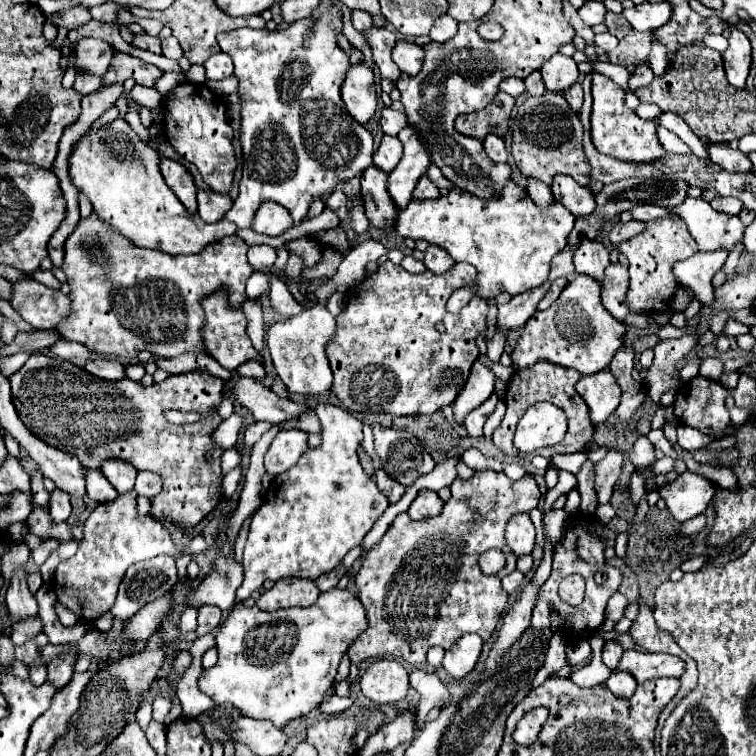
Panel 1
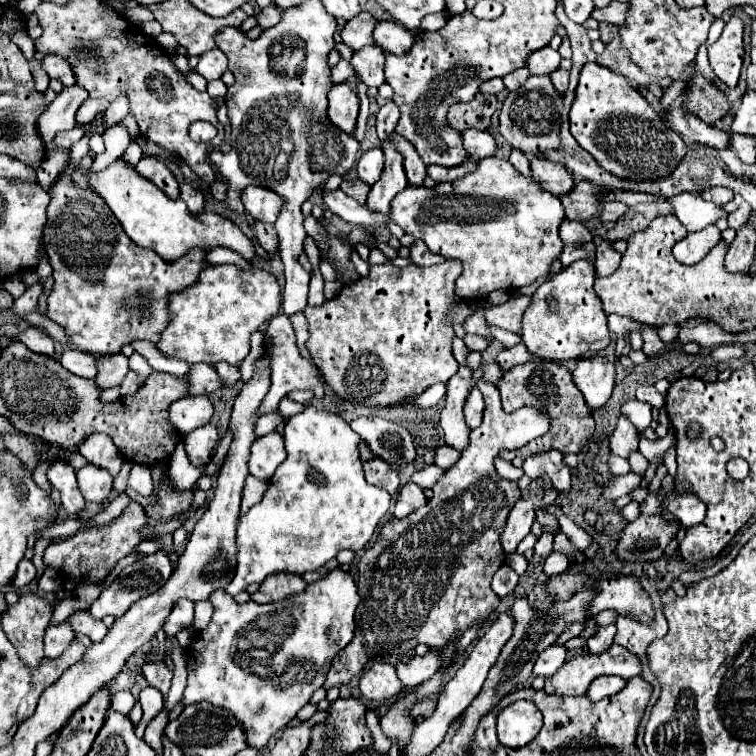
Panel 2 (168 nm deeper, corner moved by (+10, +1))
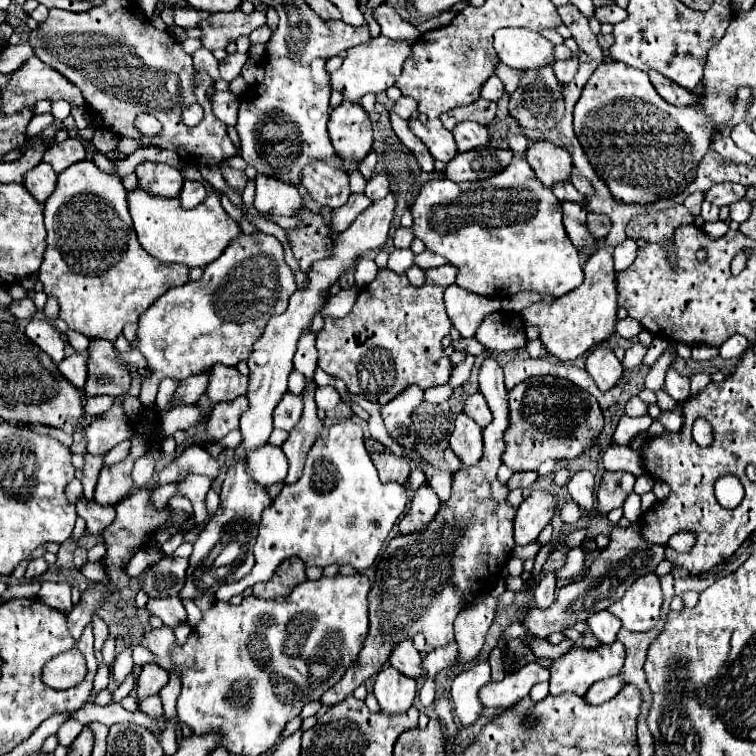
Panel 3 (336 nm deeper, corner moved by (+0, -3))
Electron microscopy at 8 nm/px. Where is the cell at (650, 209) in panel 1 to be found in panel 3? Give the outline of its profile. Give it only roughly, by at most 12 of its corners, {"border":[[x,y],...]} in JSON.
{"border":[[587,214],[587,230],[595,238],[605,238],[611,220],[603,214]]}

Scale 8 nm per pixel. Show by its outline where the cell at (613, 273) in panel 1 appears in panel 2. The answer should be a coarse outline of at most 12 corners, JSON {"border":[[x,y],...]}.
{"border":[[595,240],[597,278],[619,268],[621,254],[605,240]]}

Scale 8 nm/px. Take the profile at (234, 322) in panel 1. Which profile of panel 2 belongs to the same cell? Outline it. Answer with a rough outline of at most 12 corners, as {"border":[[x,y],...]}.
{"border":[[211,266],[169,296],[157,348],[239,366],[281,308],[259,268]]}

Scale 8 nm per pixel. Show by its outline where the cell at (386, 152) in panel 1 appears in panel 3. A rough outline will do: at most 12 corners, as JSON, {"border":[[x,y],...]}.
{"border":[[387,174],[373,176],[363,192],[373,202],[389,194]]}

